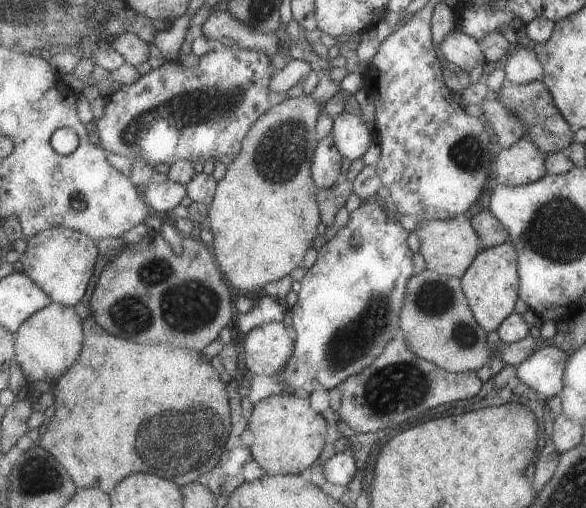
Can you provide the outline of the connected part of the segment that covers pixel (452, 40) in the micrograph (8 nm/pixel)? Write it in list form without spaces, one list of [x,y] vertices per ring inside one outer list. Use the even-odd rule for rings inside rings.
[[[459,29],[448,31],[436,48],[440,50],[446,61],[466,72],[469,72],[474,65],[485,62],[484,53],[480,51],[476,39]]]

